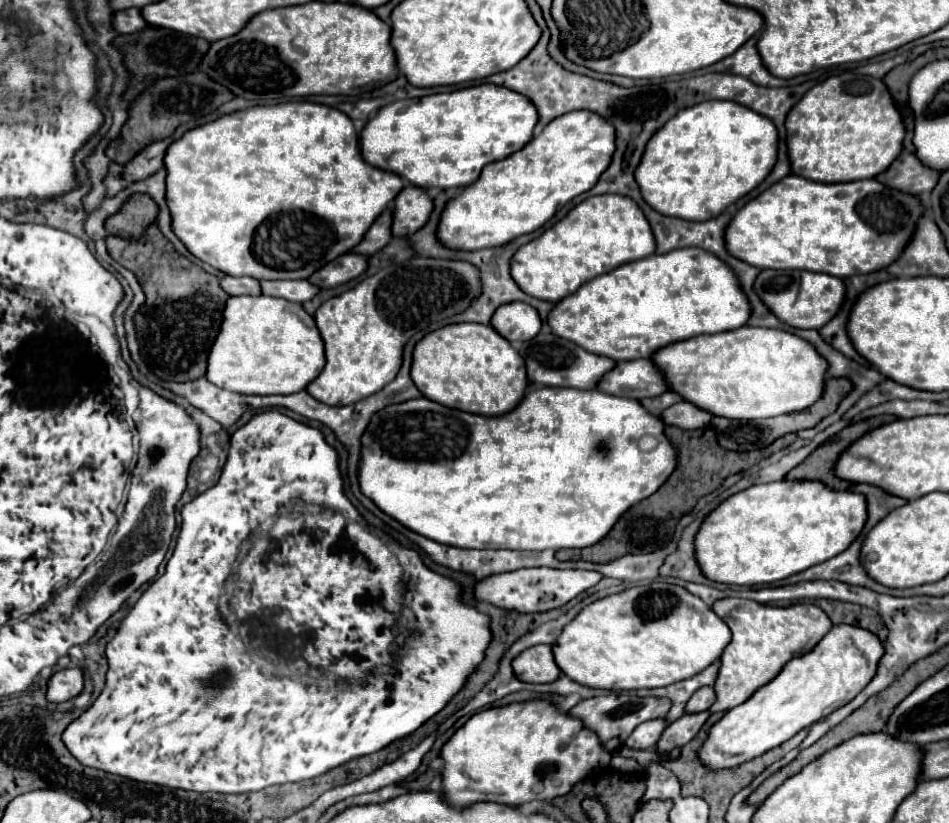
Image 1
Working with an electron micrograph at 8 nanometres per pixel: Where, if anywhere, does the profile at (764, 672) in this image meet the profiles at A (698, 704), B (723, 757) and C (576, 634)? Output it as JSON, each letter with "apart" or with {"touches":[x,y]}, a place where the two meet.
{"A":{"touches":[715,697]},"B":{"touches":[780,670]},"C":{"touches":[727,626]}}

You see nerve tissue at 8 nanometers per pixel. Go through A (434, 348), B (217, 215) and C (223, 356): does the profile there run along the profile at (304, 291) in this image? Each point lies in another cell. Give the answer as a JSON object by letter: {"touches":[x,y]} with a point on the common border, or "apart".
{"A":"apart","B":{"touches":[284,279]},"C":{"touches":[282,297]}}

